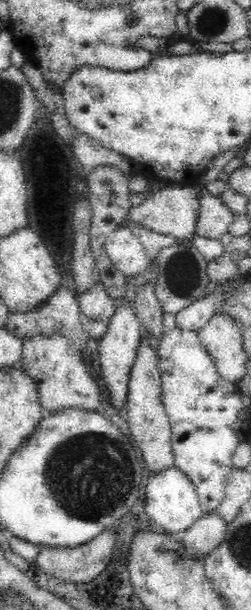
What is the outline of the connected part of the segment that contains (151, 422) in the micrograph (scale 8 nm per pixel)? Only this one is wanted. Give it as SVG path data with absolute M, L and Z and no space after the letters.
M141 334L136 360L130 368L128 394L126 394L126 414L132 440L136 440L150 472L161 472L174 464L171 451L171 426L161 399L161 371L159 370L158 343L154 344L151 336Z

